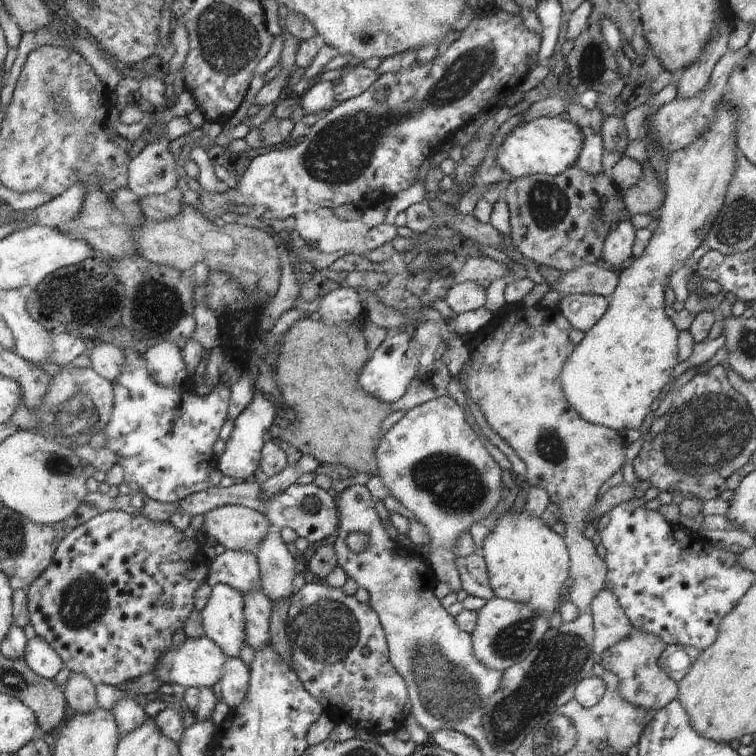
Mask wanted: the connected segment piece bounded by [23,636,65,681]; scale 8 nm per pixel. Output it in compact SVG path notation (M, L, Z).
M38 636L26 643L23 659L30 670L49 681L65 667L58 653Z

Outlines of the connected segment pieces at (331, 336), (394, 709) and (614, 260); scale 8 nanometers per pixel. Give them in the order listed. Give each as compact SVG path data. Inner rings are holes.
M306 318L294 323L282 336L278 348L277 364L274 365L274 380L283 396L285 407L293 410L294 421L283 429L279 437L290 442L293 450L314 457L320 464L342 464L354 472L364 472L370 478L379 474L375 450L378 448L382 420L392 411L390 403L368 394L359 383L359 374L370 360L371 353L363 331L352 323L339 325L320 319Z
M308 582L289 598L286 632L293 658L290 668L326 714L336 721L350 722L355 729L366 728L373 736L395 733L403 726L404 706L409 700L407 686L390 662L383 626L369 604L362 604L355 595L348 596L325 582Z
M622 220L616 228L606 235L603 242L601 258L612 267L620 266L633 255L633 242L637 230L630 221Z

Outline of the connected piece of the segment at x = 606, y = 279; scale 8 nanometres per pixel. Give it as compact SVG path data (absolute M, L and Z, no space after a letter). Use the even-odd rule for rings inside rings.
M594 263L563 273L562 279L549 285L551 290L558 290L564 296L582 293L610 300L618 281L618 274L612 269L598 267Z

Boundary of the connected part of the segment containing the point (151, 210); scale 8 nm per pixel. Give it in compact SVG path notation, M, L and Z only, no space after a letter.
M178 188L169 190L161 195L148 195L139 199L139 207L147 220L156 222L167 221L182 212L183 206L186 205L182 201L182 195L183 192Z

